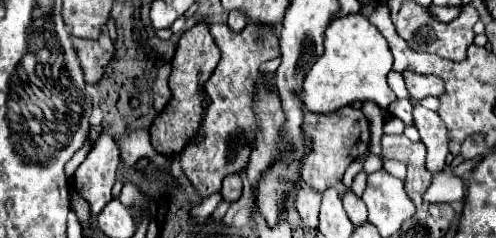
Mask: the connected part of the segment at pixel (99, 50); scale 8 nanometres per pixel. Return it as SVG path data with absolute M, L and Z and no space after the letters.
M74 37L72 43L74 43L74 49L80 57L80 63L82 63L82 69L86 75L86 83L96 85L102 79L104 69L114 53L114 45L112 45L110 37L108 39L104 39L104 37L100 37L100 39L76 39Z

